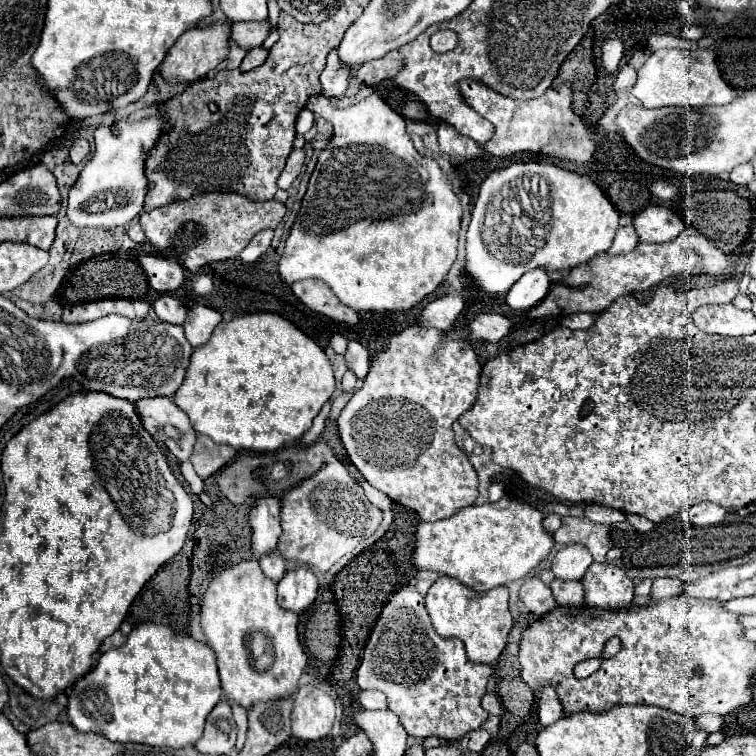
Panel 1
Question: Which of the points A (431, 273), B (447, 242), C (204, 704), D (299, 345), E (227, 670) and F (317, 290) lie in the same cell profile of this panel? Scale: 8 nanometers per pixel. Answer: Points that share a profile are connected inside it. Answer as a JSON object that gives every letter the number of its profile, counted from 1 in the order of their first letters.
{"A":1,"B":1,"C":2,"D":3,"E":4,"F":5}

